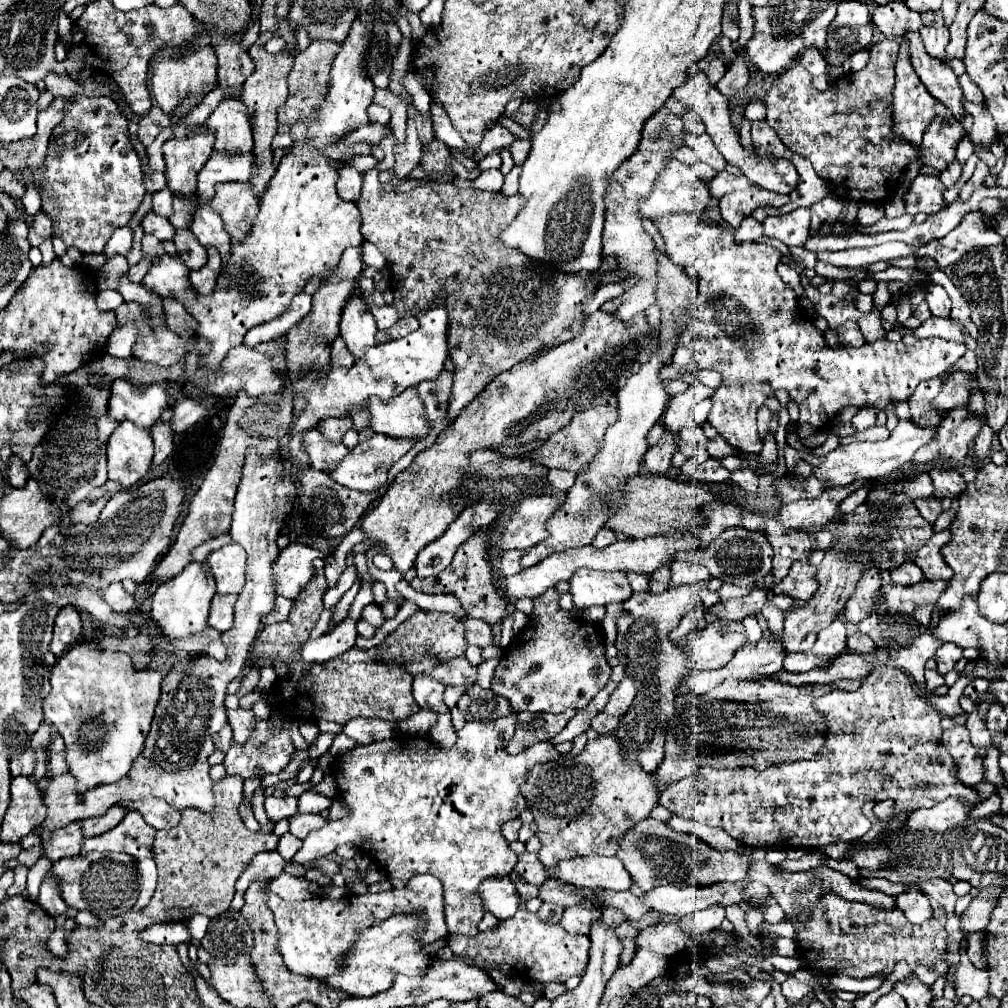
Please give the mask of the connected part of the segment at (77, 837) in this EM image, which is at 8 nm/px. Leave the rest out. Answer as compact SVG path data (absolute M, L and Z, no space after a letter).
M74 821L64 829L56 829L52 835L52 841L42 843L44 855L50 857L50 861L58 861L62 857L78 855L84 845L84 833L82 833L82 821Z

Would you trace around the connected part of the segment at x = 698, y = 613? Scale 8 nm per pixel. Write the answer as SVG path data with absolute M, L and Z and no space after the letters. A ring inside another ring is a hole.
M698 601L698 603L694 605L694 609L690 609L690 611L682 617L680 625L678 625L676 629L672 629L670 637L672 637L674 643L680 643L680 641L684 641L684 637L688 637L690 631L694 631L694 629L698 629L698 627L704 627L704 625L706 625L706 621L704 621L704 607L702 607L702 601Z

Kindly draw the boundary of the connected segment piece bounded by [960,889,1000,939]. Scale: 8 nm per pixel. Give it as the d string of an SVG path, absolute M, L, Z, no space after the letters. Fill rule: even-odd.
M994 889L994 891L982 891L972 899L968 909L960 915L960 929L964 939L968 939L970 933L984 929L984 925L990 921L998 895L1000 895L1000 889Z

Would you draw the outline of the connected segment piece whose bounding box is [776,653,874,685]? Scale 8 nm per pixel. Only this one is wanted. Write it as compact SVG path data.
M844 653L834 659L834 663L826 669L812 669L808 673L788 673L788 671L778 671L776 679L782 683L832 683L840 679L856 679L864 681L874 669L874 663L868 661L860 653Z

